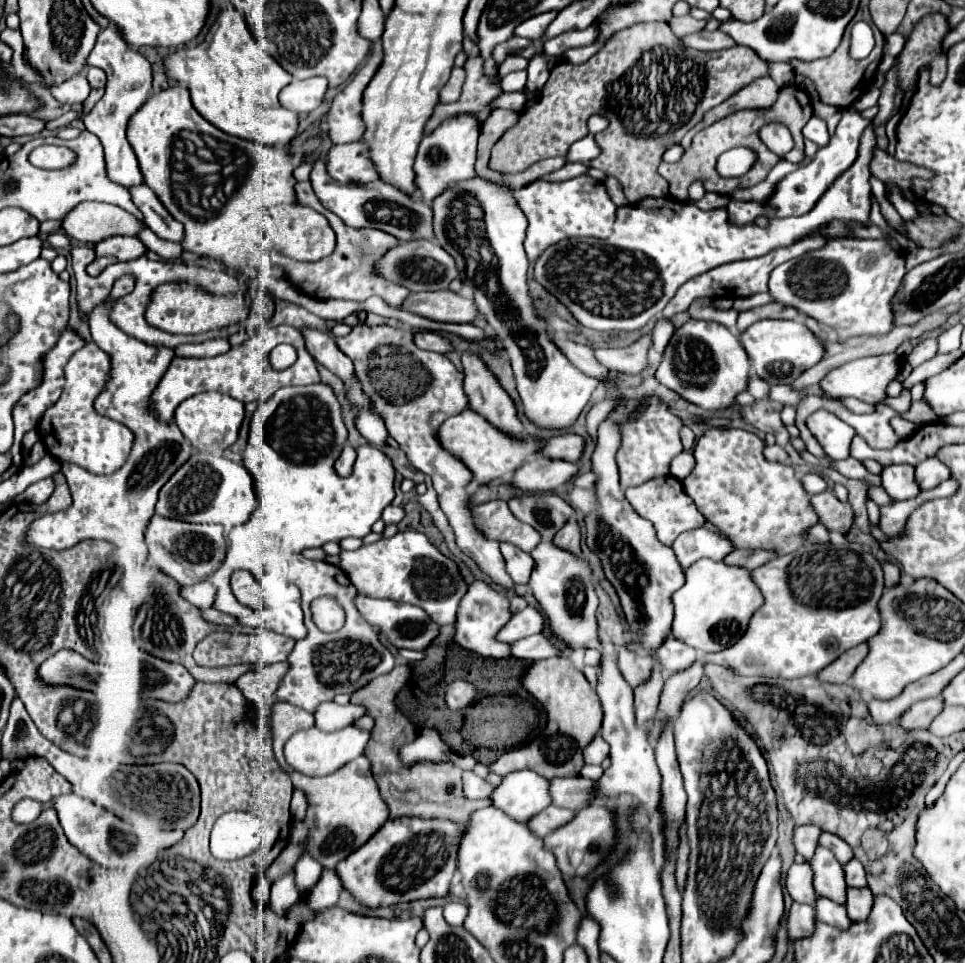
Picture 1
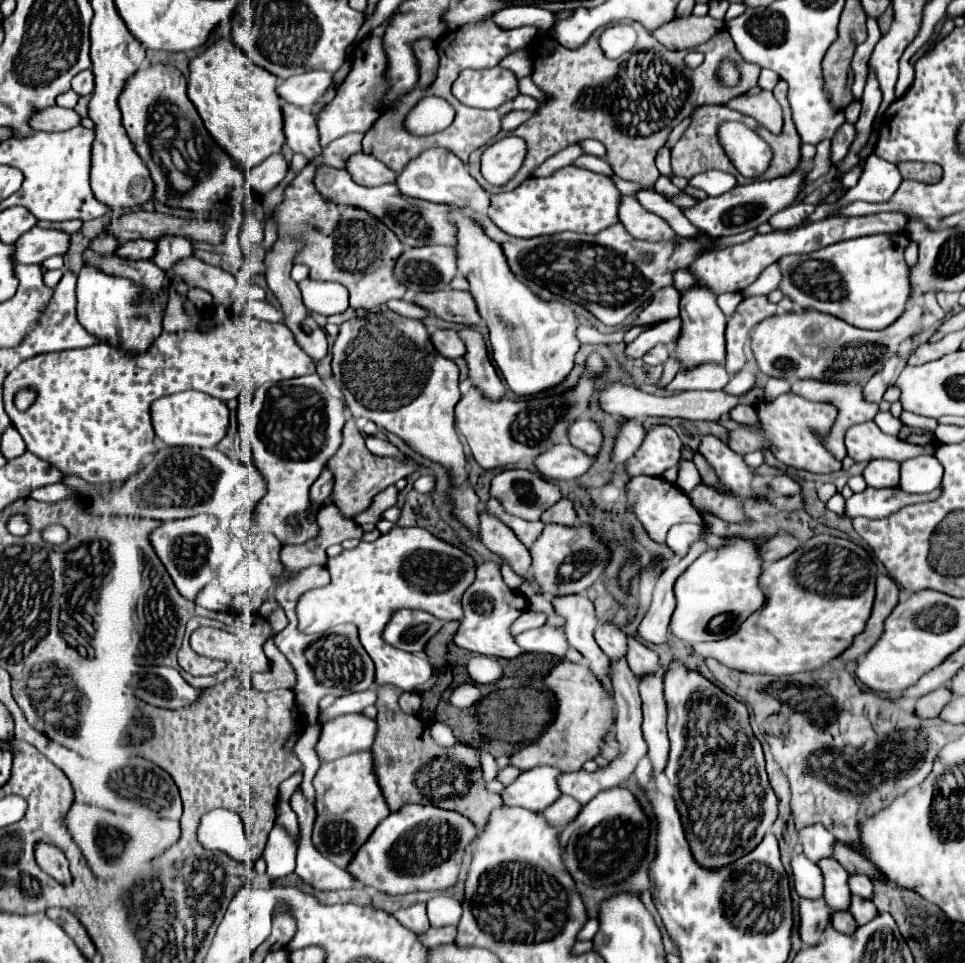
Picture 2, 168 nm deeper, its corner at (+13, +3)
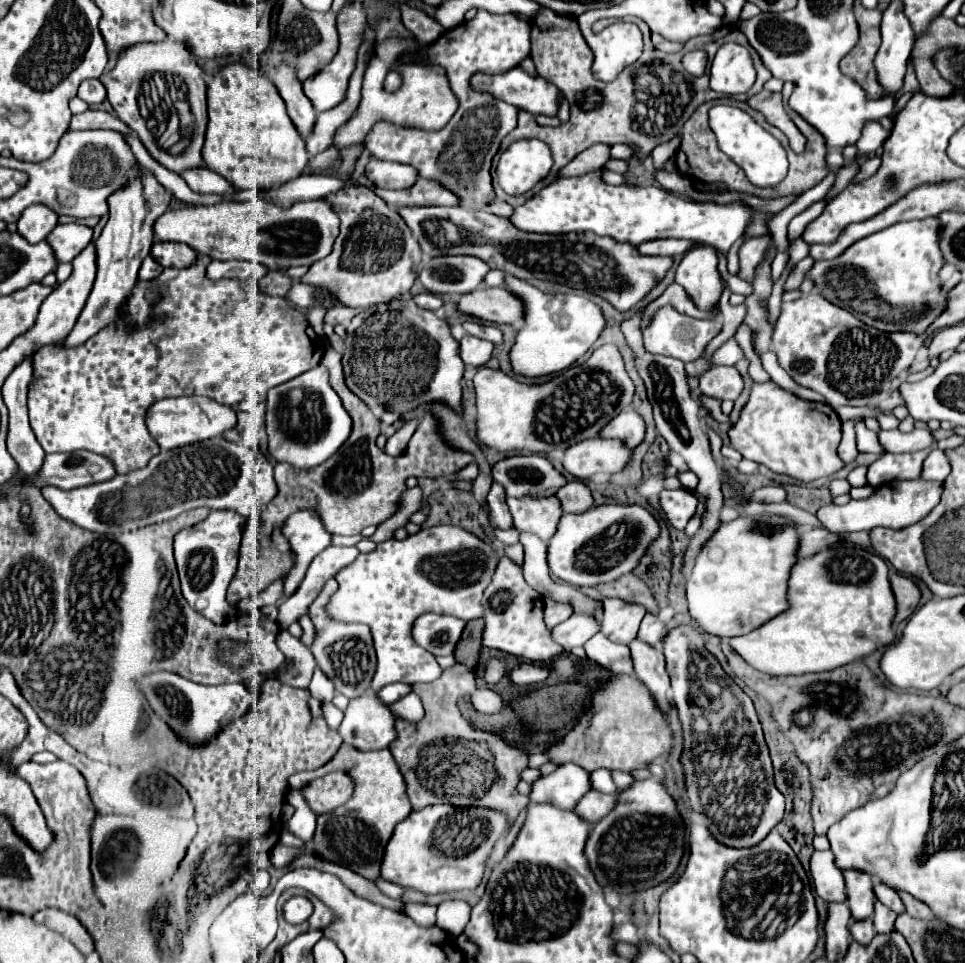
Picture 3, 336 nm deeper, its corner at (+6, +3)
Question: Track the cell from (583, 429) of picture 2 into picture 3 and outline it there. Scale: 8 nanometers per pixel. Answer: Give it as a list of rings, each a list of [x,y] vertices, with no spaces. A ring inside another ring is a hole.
[[[628,409],[624,413],[620,413],[616,419],[612,419],[602,431],[600,435],[602,437],[616,437],[616,439],[622,439],[628,447],[638,447],[644,439],[644,419],[642,415],[638,415],[636,411]]]

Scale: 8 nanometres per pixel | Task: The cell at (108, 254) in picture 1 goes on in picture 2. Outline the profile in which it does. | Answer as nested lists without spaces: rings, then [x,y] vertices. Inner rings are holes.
[[[127,241],[119,245],[117,255],[125,259],[151,259],[155,255],[155,243],[153,241]]]

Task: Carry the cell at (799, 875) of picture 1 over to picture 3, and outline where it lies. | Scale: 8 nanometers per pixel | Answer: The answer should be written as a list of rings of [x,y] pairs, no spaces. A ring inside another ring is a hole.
[[[814,851],[810,859],[810,871],[814,879],[816,893],[832,903],[844,903],[846,901],[846,885],[844,885],[844,875],[836,867],[832,851]]]

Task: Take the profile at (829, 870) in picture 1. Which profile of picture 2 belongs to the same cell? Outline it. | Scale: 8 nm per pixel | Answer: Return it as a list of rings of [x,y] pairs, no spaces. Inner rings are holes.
[[[825,857],[825,861],[819,861],[821,873],[825,877],[825,889],[823,889],[823,899],[833,911],[845,911],[849,907],[849,887],[847,887],[847,877],[849,873],[831,857]]]

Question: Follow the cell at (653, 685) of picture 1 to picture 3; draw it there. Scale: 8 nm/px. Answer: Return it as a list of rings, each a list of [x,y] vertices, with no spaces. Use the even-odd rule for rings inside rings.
[[[646,613],[638,631],[638,639],[650,643],[650,645],[658,645],[658,641],[662,641],[662,637],[666,635],[666,627],[664,623],[654,615],[654,613]]]

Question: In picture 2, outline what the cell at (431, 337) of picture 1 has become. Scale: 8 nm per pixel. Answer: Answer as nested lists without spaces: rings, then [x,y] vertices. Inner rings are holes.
[[[453,329],[431,333],[431,341],[433,341],[433,347],[447,359],[457,359],[465,355],[465,345],[461,343],[457,331]]]

